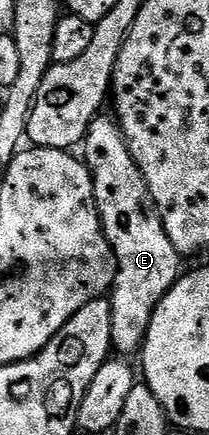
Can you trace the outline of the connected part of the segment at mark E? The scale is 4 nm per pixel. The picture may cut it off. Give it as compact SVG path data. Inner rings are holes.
M97 115L82 141L82 159L92 171L92 185L104 237L112 248L116 275L110 289L112 346L117 353L139 353L156 308L182 275L182 257L164 229L142 178L126 146L120 126L111 115Z

